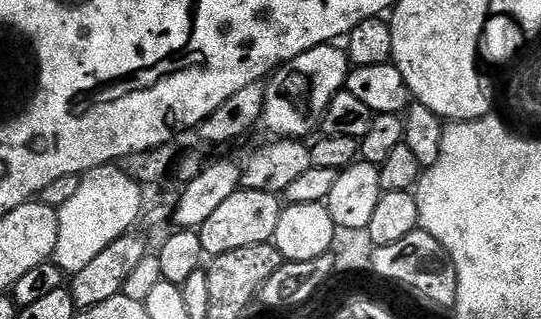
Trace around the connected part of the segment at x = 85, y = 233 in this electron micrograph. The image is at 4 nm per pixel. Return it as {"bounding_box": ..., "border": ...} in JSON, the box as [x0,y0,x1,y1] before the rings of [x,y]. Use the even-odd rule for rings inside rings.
{"bounding_box":[54,163,144,275],"border":[[[112,163],[90,169],[79,177],[77,192],[59,210],[57,223],[57,247],[54,262],[64,275],[74,275],[126,233],[132,232],[144,212],[144,186],[134,181],[126,168]]]}

